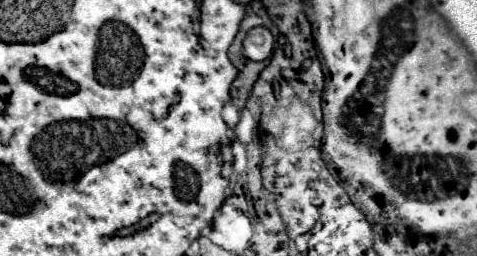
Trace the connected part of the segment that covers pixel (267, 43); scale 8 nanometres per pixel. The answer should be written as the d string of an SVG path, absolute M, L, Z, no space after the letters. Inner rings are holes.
M254 27L244 39L244 57L252 61L264 61L272 55L274 37L266 27Z

